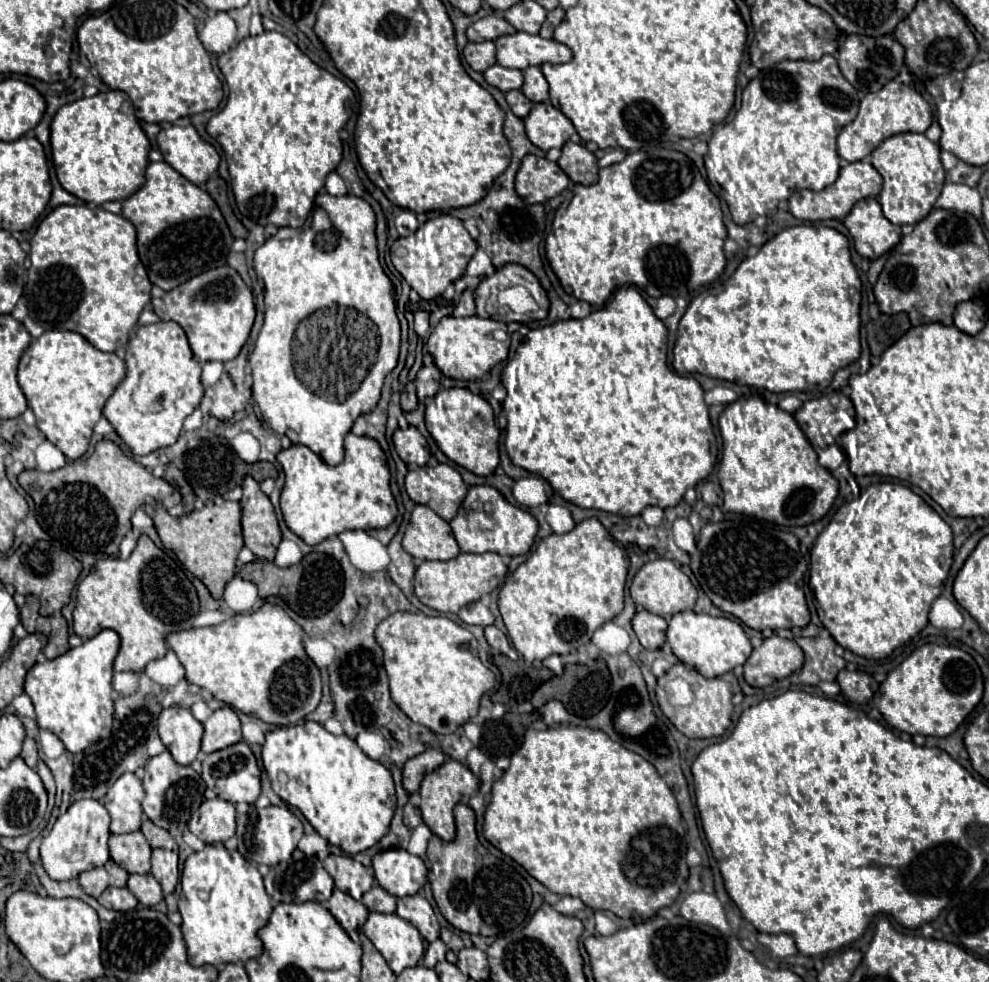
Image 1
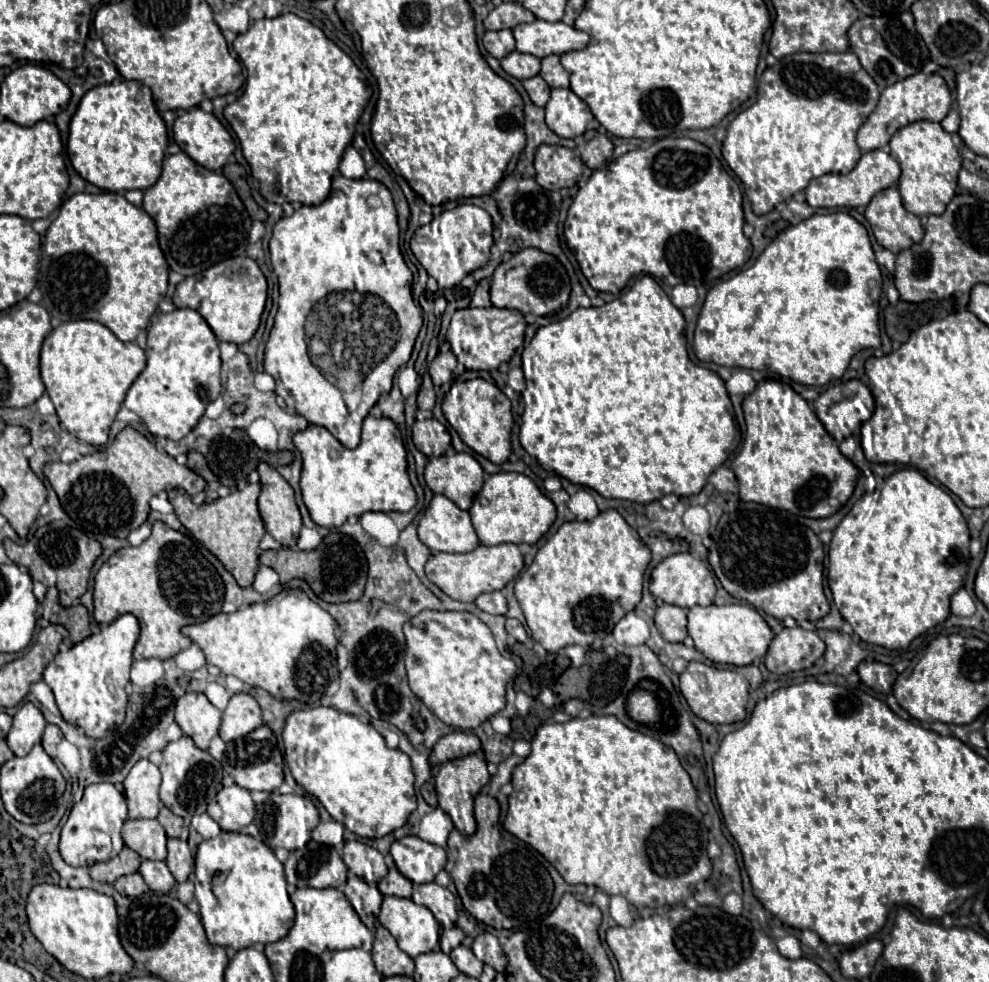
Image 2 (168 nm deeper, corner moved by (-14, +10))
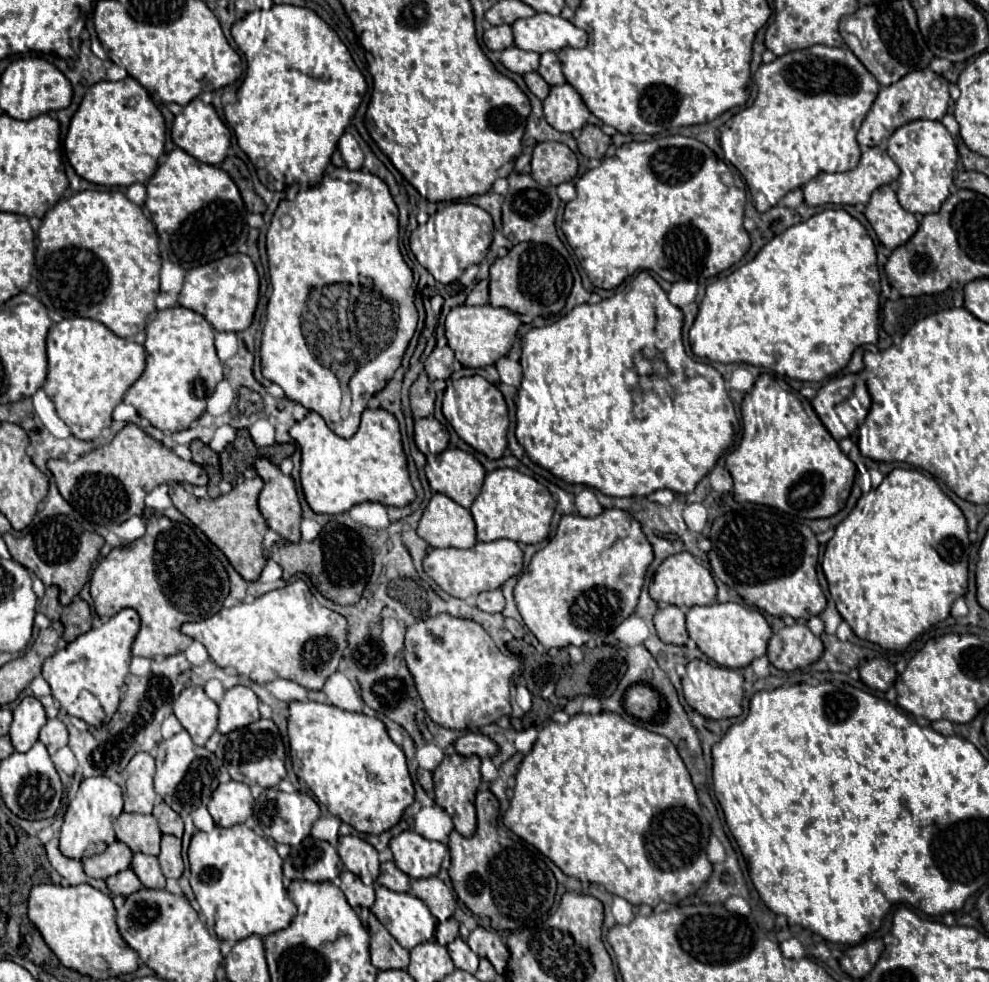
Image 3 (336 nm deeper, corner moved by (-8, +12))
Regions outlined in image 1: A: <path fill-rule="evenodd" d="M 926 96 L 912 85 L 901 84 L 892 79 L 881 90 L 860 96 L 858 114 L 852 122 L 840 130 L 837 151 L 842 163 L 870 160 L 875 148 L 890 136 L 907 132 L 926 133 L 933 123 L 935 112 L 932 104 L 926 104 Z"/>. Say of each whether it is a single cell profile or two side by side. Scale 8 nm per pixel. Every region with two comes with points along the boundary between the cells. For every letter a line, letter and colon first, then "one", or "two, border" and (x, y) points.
A: one

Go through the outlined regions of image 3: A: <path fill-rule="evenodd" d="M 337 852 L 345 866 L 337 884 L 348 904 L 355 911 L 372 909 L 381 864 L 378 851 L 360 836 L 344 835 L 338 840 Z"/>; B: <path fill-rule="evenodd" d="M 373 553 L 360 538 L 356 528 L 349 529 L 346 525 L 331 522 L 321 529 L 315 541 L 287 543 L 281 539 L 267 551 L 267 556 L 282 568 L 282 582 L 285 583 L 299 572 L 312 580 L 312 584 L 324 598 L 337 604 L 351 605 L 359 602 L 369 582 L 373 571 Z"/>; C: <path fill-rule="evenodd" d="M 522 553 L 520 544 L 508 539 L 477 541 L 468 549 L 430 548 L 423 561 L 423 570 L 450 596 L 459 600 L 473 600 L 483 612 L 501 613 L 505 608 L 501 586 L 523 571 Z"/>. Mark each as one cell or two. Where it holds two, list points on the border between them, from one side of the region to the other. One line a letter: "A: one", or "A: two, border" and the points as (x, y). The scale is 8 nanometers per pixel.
A: two, border (345, 869), (355, 873), (367, 885), (372, 884), (374, 886)
B: one
C: two, border (500, 589), (482, 591), (473, 600)

